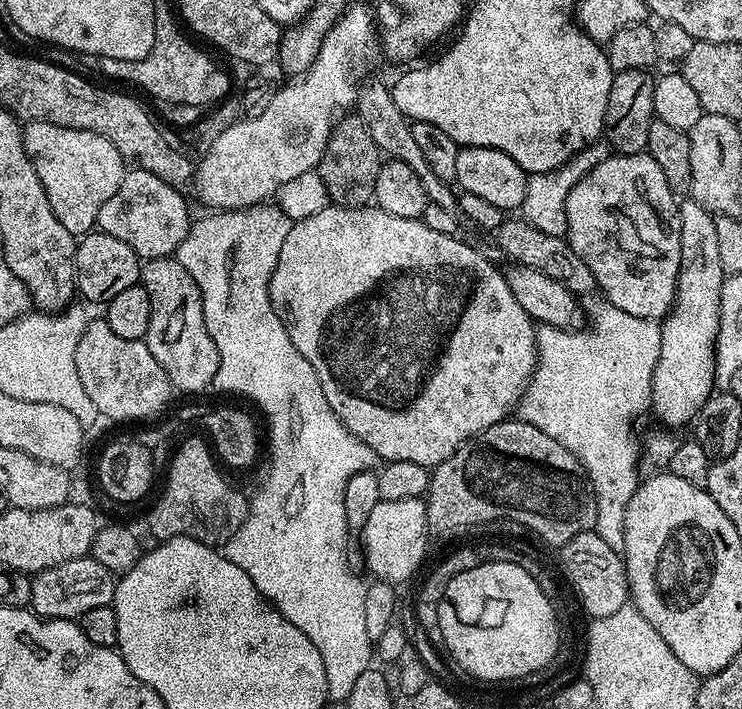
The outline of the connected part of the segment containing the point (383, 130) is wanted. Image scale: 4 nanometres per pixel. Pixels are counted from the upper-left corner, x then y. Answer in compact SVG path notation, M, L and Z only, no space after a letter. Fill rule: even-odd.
M365 83L361 87L359 95L356 96L354 112L366 124L371 137L374 138L374 142L385 157L406 162L406 166L410 166L410 170L414 170L414 174L418 174L418 182L422 182L422 190L431 203L442 206L446 210L453 210L457 207L458 196L453 185L449 181L438 178L438 174L434 174L434 170L430 170L430 162L426 162L422 150L418 147L418 141L414 139L412 124L408 117L402 114L402 110L398 110L398 106L394 106L392 90L387 83L385 85Z

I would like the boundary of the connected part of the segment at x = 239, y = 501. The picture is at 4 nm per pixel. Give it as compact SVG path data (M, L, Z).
M196 434L190 435L189 440L184 440L176 448L172 461L168 464L168 477L164 480L164 489L156 500L156 505L148 512L148 528L157 537L157 541L163 542L175 536L194 538L203 544L222 546L234 534L238 534L238 526L248 516L249 497L243 496L226 477L223 476L221 465L214 455L207 439Z

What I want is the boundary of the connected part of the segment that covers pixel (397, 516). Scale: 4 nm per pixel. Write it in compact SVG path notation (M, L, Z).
M398 498L398 502L382 500L374 506L362 529L364 560L375 579L400 586L420 568L424 551L430 547L428 505L421 498Z

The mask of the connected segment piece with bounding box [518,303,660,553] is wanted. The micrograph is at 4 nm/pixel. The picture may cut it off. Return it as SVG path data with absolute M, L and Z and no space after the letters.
M610 303L603 307L600 316L593 318L589 332L555 328L549 324L537 327L536 368L528 387L520 395L518 416L530 426L538 426L542 434L550 434L554 442L566 446L566 450L578 458L596 496L594 531L606 546L610 546L610 550L623 553L626 506L642 480L636 469L641 467L642 456L637 440L635 442L632 438L632 422L639 412L647 413L650 408L654 366L660 353L660 324L646 318L634 318L634 314L626 314L626 310L618 310L618 306Z

